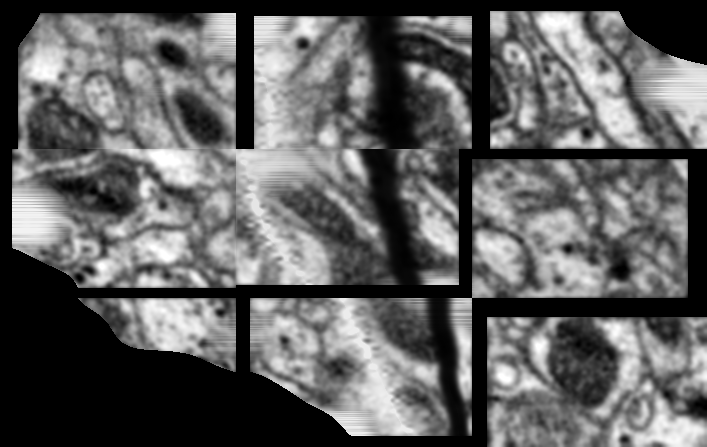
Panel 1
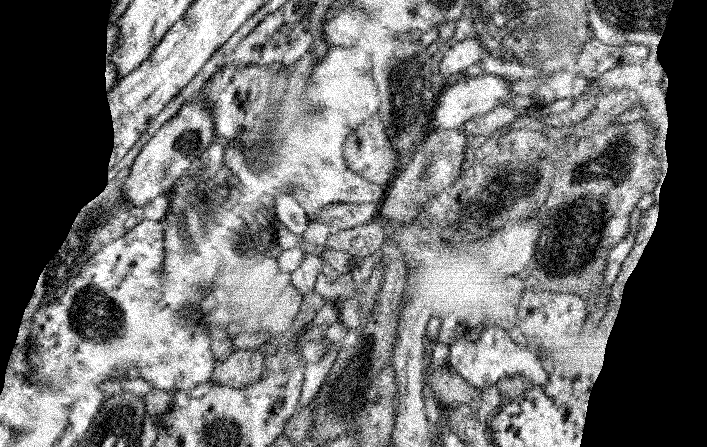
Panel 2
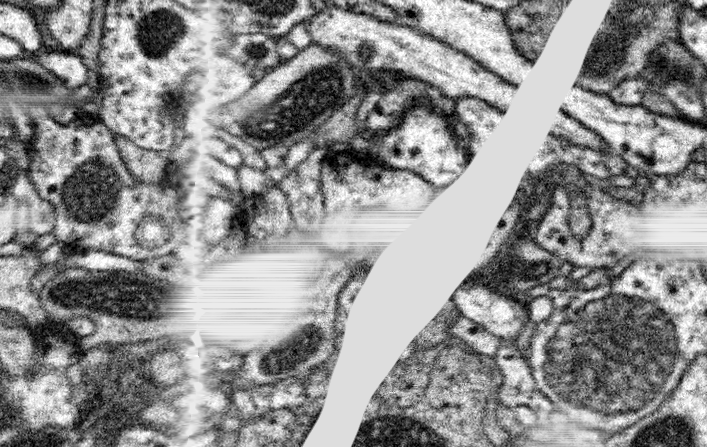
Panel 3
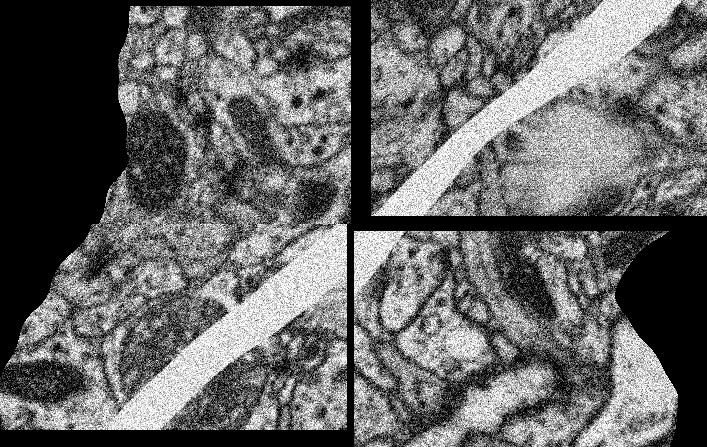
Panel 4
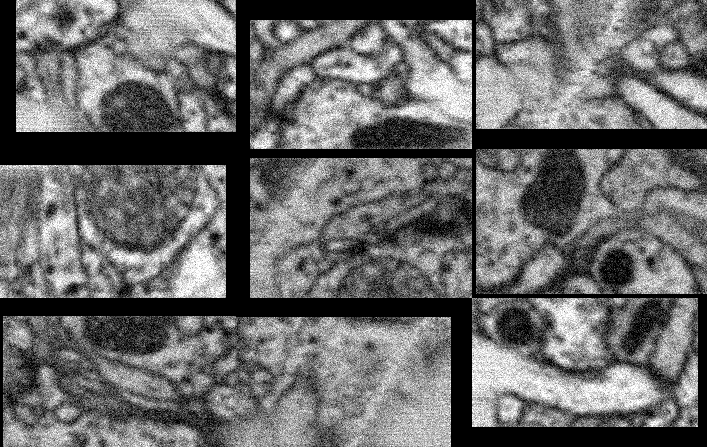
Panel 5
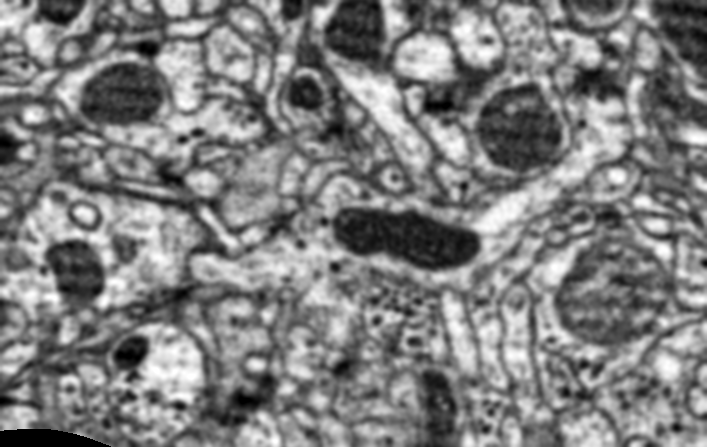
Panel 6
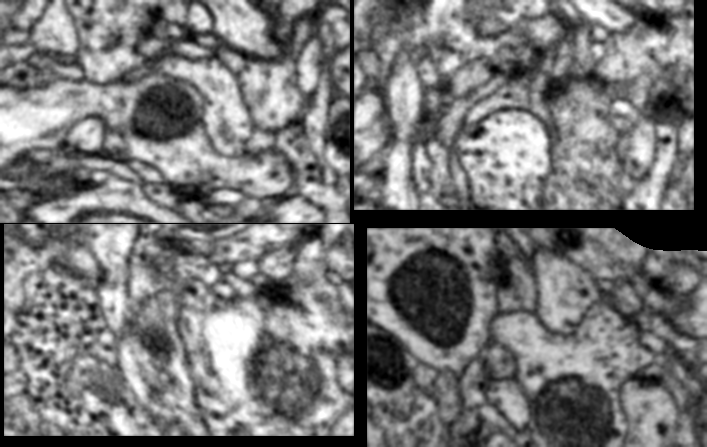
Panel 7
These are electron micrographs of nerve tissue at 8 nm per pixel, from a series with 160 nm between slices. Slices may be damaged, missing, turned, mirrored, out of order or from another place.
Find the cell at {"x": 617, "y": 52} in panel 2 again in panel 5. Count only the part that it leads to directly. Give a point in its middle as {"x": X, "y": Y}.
{"x": 108, "y": 291}

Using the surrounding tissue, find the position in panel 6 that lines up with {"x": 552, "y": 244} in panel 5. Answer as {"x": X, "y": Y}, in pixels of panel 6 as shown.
{"x": 79, "y": 337}

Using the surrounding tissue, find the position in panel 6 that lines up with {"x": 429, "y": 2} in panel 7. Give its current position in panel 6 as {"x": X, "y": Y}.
{"x": 52, "y": 231}

